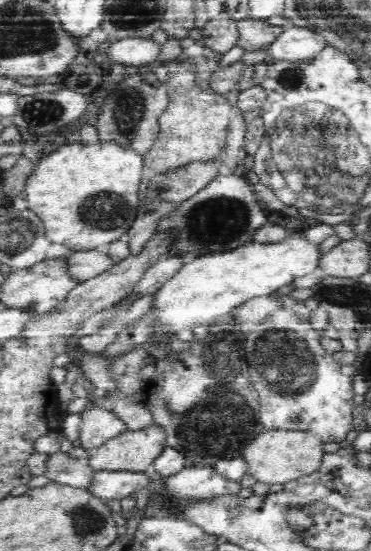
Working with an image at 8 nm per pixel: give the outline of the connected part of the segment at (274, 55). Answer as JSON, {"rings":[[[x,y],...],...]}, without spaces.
{"rings":[[[288,25],[271,44],[267,58],[269,61],[303,62],[313,60],[327,46],[323,36],[311,29]]]}

